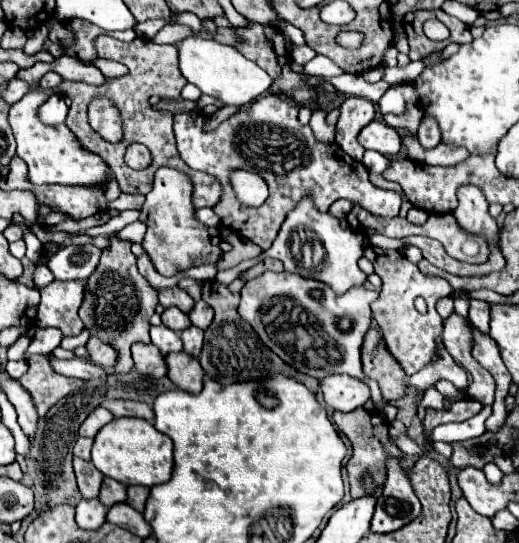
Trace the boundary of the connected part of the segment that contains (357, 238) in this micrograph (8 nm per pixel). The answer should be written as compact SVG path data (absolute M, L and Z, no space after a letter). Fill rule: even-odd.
M309 198L301 200L297 204L297 208L293 212L287 214L287 220L283 222L281 230L279 230L279 236L275 238L273 246L265 252L267 256L271 258L277 258L285 264L285 270L287 272L295 272L295 274L301 274L301 276L307 276L307 278L317 278L321 282L325 282L327 286L333 288L333 292L337 294L343 294L347 292L349 288L355 288L355 286L363 286L367 282L367 274L359 268L359 258L363 256L363 250L365 250L365 236L355 232L355 230L347 230L347 228L341 228L339 220L335 216L331 216L329 212L327 214L321 214L315 210L313 202ZM303 234L305 236L315 236L323 248L325 248L325 258L323 258L323 266L321 270L305 270L301 266L301 240L303 240Z

